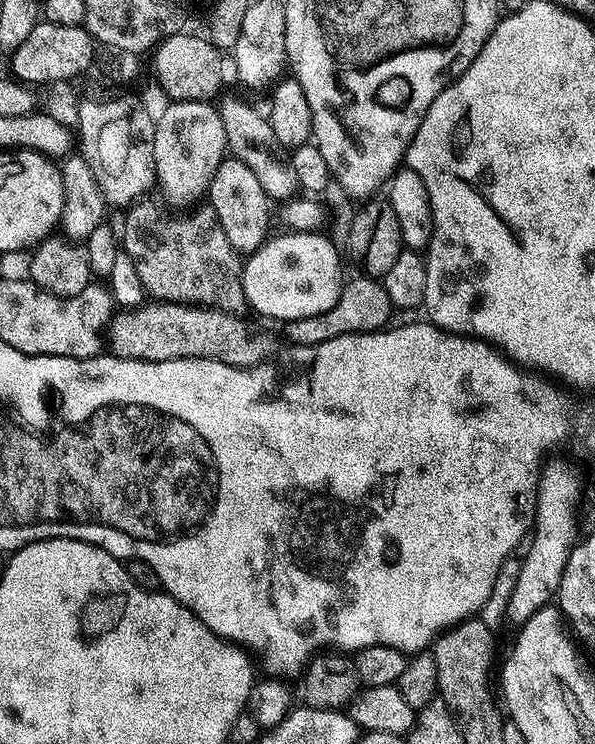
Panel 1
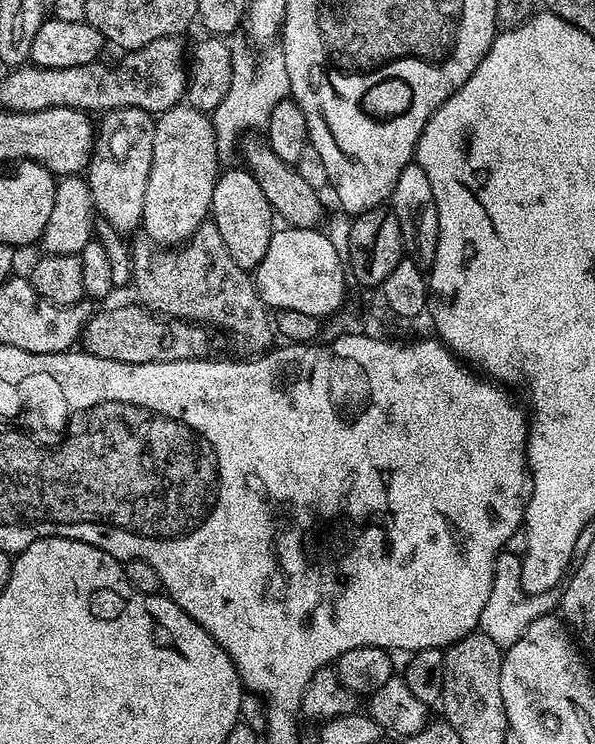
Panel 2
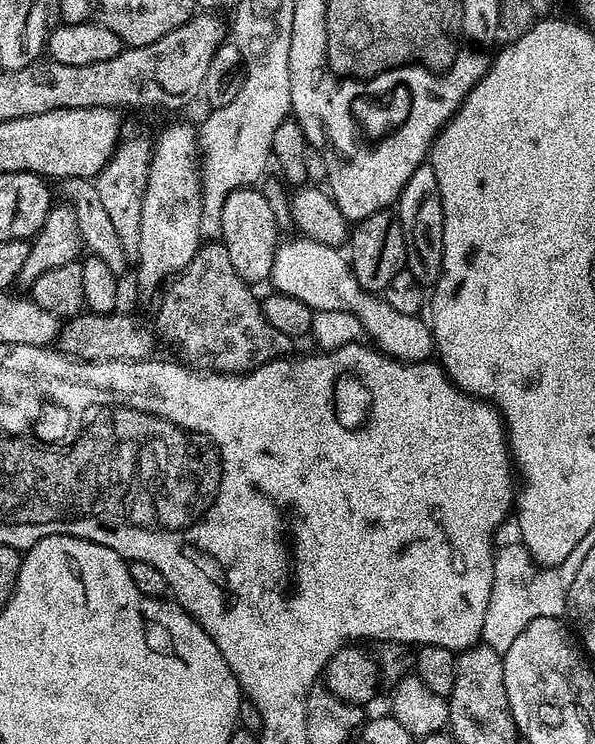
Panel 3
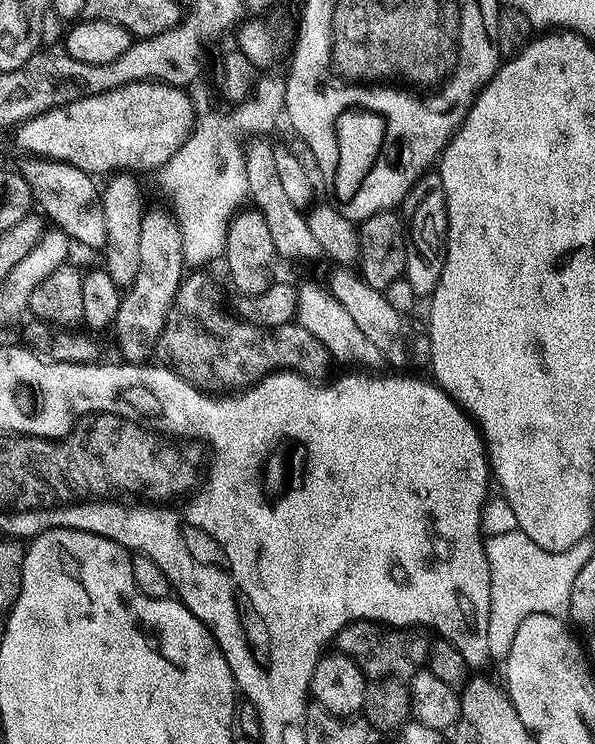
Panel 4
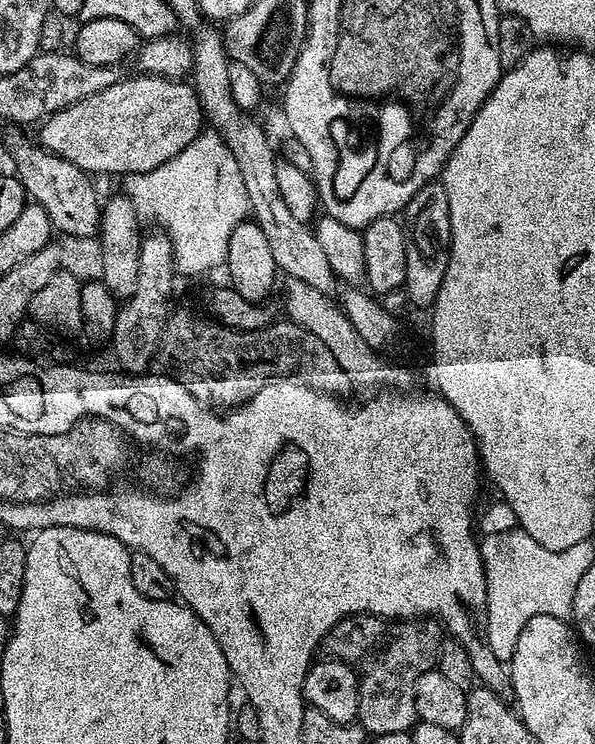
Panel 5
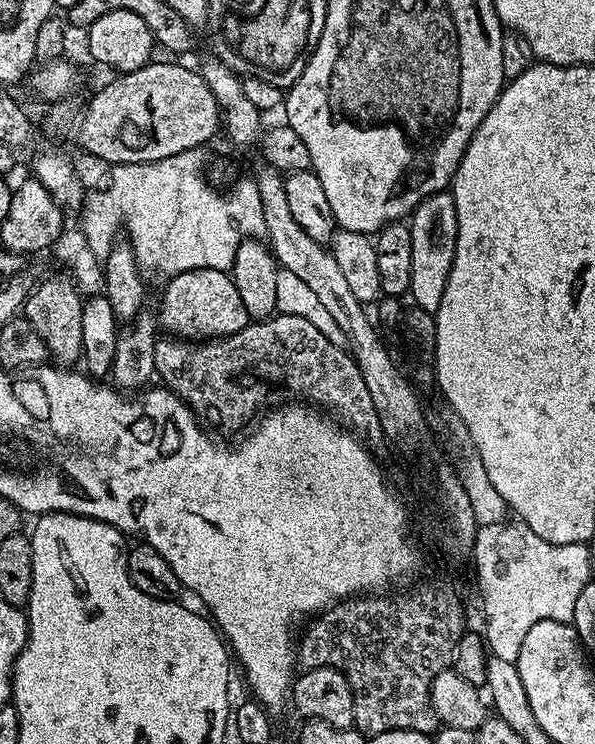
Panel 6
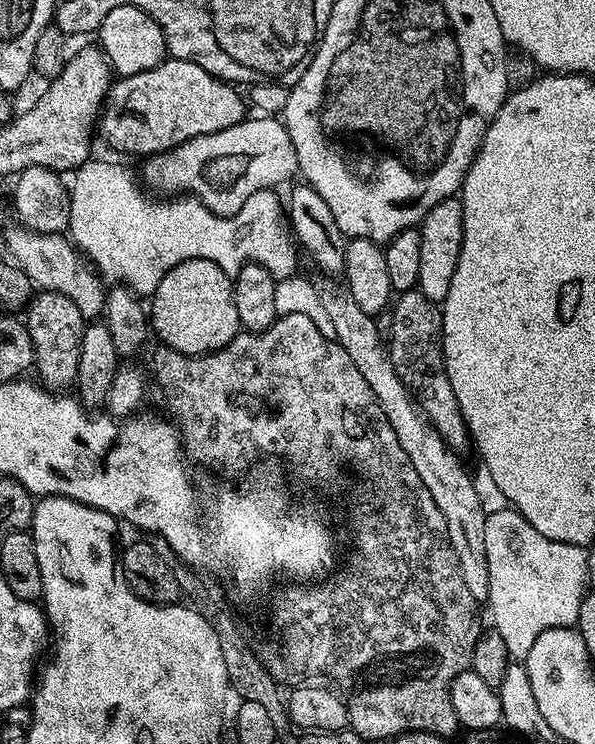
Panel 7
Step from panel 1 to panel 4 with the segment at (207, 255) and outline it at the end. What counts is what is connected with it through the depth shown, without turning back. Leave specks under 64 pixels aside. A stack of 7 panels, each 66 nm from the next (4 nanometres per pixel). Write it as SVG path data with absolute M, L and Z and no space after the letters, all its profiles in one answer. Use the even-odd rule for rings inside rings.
M192 270L185 275L180 282L180 289L178 294L173 298L170 310L166 314L166 326L162 326L162 334L156 343L156 351L154 353L155 359L159 361L165 368L172 369L177 372L186 382L196 385L201 390L243 390L249 387L250 382L255 382L277 370L287 370L290 372L299 372L301 376L309 378L320 378L324 371L328 368L330 363L330 355L328 350L320 341L316 340L309 331L304 330L299 326L289 326L286 328L260 328L257 324L245 324L241 321L239 315L230 313L224 309L224 296L220 293L220 288L216 285L216 280L212 276L207 276L204 270Z

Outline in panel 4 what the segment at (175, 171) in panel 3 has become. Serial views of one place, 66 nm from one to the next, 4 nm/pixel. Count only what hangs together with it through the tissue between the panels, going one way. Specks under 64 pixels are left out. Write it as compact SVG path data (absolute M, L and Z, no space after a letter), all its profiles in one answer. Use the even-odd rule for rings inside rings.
M160 208L153 212L152 209L145 211L140 236L138 278L134 278L131 288L121 295L114 321L116 342L124 355L121 357L130 364L147 361L155 353L162 326L166 326L166 314L173 298L178 294L181 280L186 275L184 235L180 232L177 217L171 211L168 212L163 212Z

